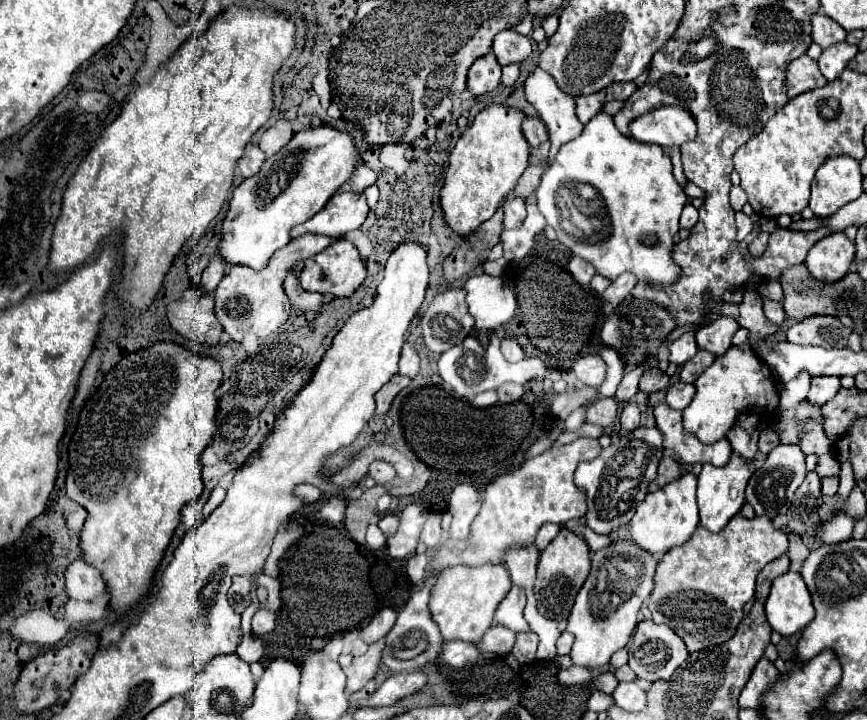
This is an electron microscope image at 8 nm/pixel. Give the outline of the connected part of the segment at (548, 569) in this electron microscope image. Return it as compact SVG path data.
M561 529L559 535L551 541L551 545L547 545L547 549L541 551L537 563L537 579L533 591L535 591L539 613L547 619L567 621L571 613L571 605L575 601L575 593L579 593L579 587L587 579L589 569L591 569L591 555L585 541L573 535L571 531Z

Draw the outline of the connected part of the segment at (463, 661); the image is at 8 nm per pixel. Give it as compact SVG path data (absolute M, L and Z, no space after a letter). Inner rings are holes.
M445 641L441 657L437 661L445 661L451 667L467 667L477 661L477 647L473 643L461 643L461 641Z

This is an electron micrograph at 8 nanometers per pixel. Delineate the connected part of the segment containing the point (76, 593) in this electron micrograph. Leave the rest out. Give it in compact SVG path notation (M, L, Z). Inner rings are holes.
M79 557L69 565L69 571L65 573L65 591L69 599L93 601L105 593L103 577L99 577L97 569L89 569L89 565Z

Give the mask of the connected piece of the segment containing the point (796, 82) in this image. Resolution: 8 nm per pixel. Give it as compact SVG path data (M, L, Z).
M801 55L799 59L789 63L787 73L785 73L785 81L787 81L787 95L789 97L801 95L809 89L823 87L827 83L827 79L819 73L817 61L807 55Z

